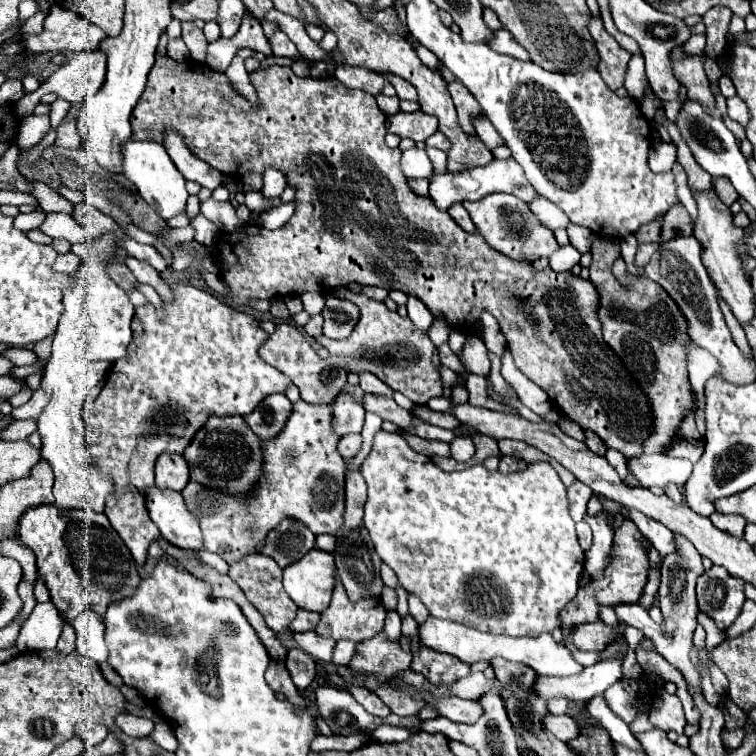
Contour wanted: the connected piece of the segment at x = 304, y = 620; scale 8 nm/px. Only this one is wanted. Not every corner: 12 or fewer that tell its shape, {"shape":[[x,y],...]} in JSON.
{"shape":[[297,610],[293,632],[313,630],[319,622],[317,612]]}

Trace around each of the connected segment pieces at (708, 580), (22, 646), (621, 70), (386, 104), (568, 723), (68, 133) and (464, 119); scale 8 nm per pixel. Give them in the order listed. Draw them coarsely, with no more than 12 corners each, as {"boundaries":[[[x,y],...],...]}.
{"boundaries":[[[711,566],[697,580],[699,610],[729,628],[745,582]],[[37,604],[15,640],[19,652],[55,648],[63,620]],[[599,16],[589,32],[599,52],[597,72],[609,90],[623,86],[631,54],[603,28]],[[377,94],[379,108],[387,116],[399,112],[399,98]],[[545,714],[543,726],[567,742],[577,738],[579,728],[571,716]],[[75,120],[57,128],[55,146],[79,148]],[[449,82],[447,90],[455,102],[461,128],[473,132],[471,118],[481,112],[477,100],[461,86]]]}

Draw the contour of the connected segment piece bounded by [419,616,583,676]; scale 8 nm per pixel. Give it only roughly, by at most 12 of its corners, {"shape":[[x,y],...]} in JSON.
{"shape":[[429,616],[419,626],[423,646],[461,662],[495,656],[537,674],[583,670],[551,634],[493,636]]}

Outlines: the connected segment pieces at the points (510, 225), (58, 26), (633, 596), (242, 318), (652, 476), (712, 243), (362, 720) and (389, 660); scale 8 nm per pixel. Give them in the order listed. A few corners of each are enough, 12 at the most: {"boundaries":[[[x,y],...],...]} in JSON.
{"boundaries":[[[489,194],[463,206],[485,242],[535,262],[559,248],[527,202]],[[57,4],[25,54],[97,50],[107,34]],[[625,520],[601,580],[579,588],[563,626],[595,622],[599,604],[639,602],[651,542]],[[191,284],[83,408],[105,516],[143,568],[161,452],[291,384]],[[665,454],[627,458],[643,486],[683,486],[693,464]],[[713,188],[697,192],[693,236],[741,328],[755,318],[743,270],[747,228]],[[315,690],[317,708],[333,734],[381,724],[419,728],[417,716],[377,718],[349,692]],[[381,632],[355,646],[347,668],[367,676],[411,670],[413,654]]]}

